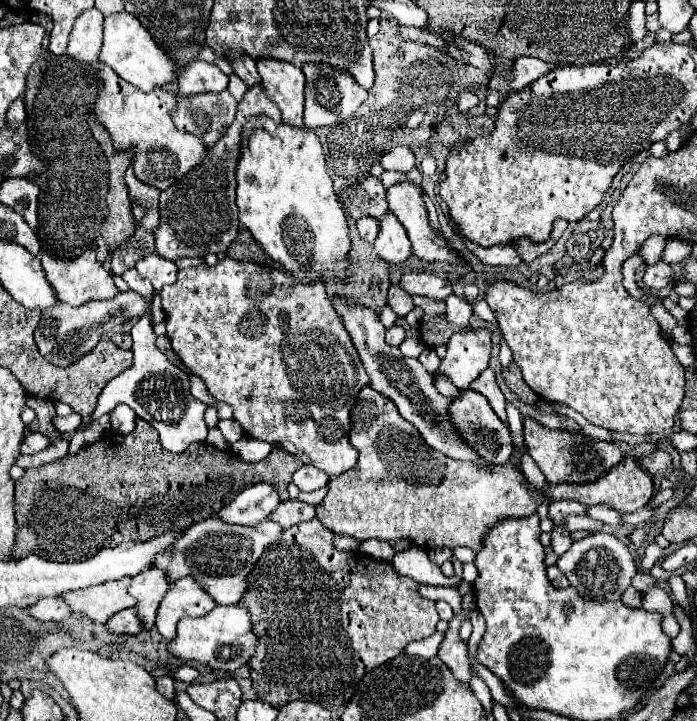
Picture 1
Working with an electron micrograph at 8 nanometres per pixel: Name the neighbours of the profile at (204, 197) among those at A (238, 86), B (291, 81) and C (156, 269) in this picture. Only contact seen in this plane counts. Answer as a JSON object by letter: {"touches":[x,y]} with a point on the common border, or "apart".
{"A":{"touches":[243,96]},"B":{"touches":[272,102]},"C":{"touches":[164,257]}}

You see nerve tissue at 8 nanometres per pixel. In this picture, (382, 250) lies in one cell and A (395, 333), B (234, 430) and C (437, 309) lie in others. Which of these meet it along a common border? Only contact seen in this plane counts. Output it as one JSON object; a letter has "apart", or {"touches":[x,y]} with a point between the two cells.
{"A":"apart","B":"apart","C":"apart"}

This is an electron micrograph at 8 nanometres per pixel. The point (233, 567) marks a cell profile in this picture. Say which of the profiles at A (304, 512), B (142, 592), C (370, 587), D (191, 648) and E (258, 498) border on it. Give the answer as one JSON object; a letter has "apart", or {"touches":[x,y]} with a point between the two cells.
{"A":{"touches":[275,523]},"B":{"touches":[163,575]},"C":{"touches":[256,562]},"D":{"touches":[227,605]},"E":{"touches":[238,524]}}

